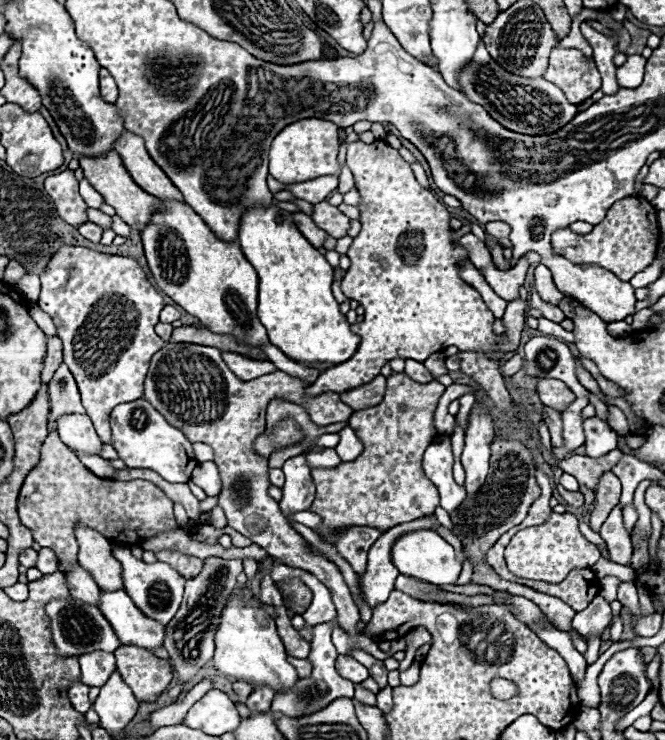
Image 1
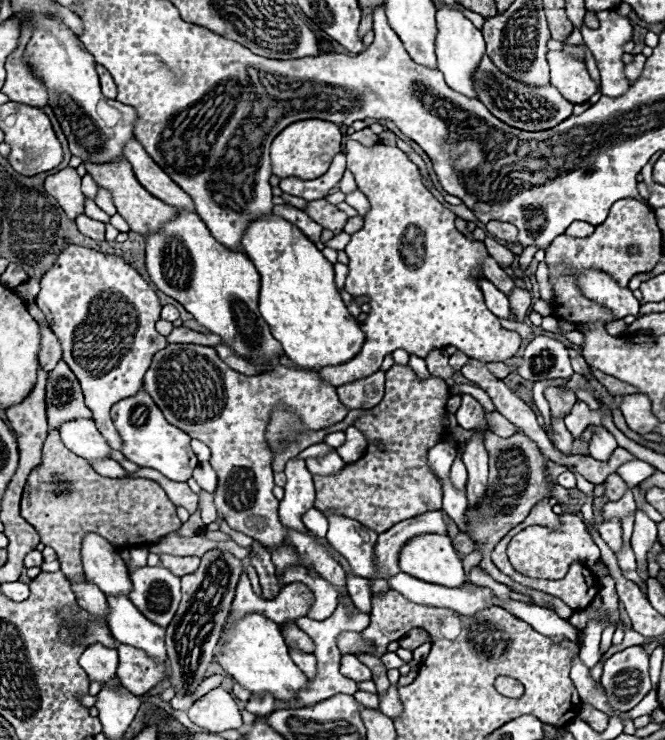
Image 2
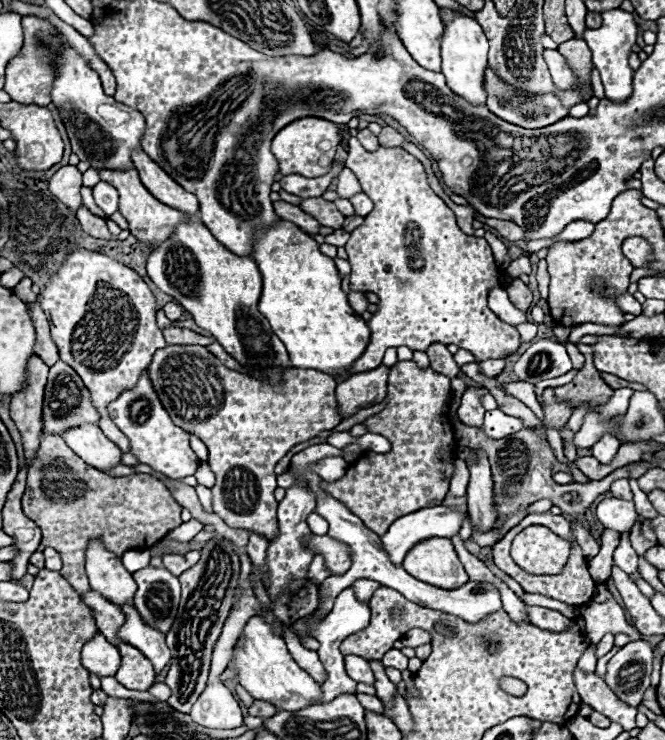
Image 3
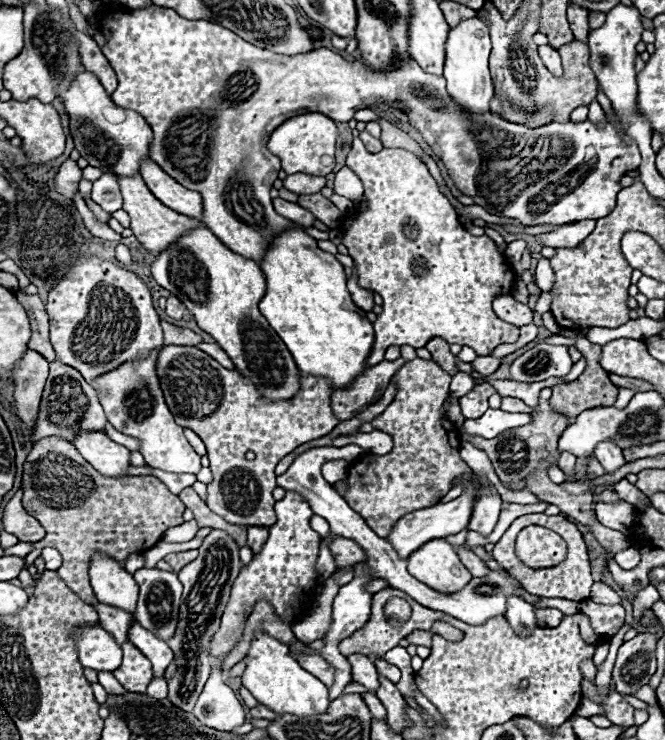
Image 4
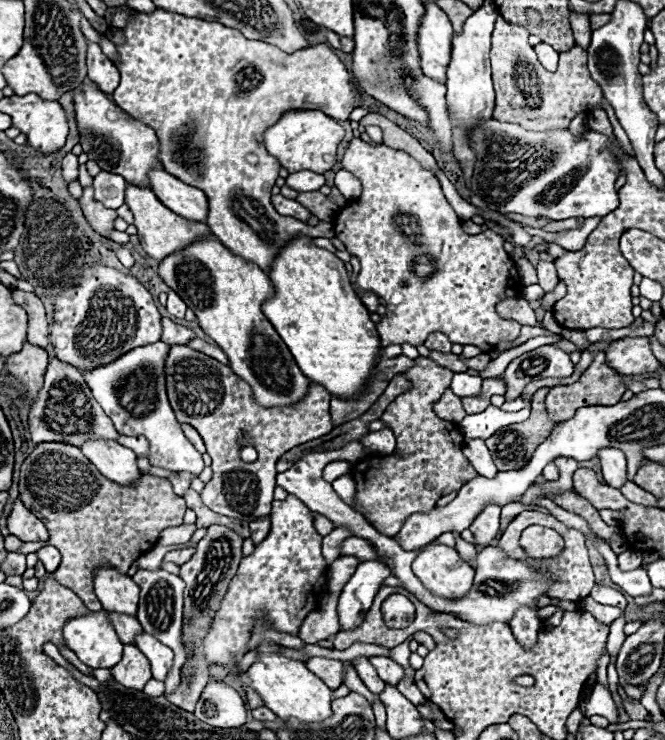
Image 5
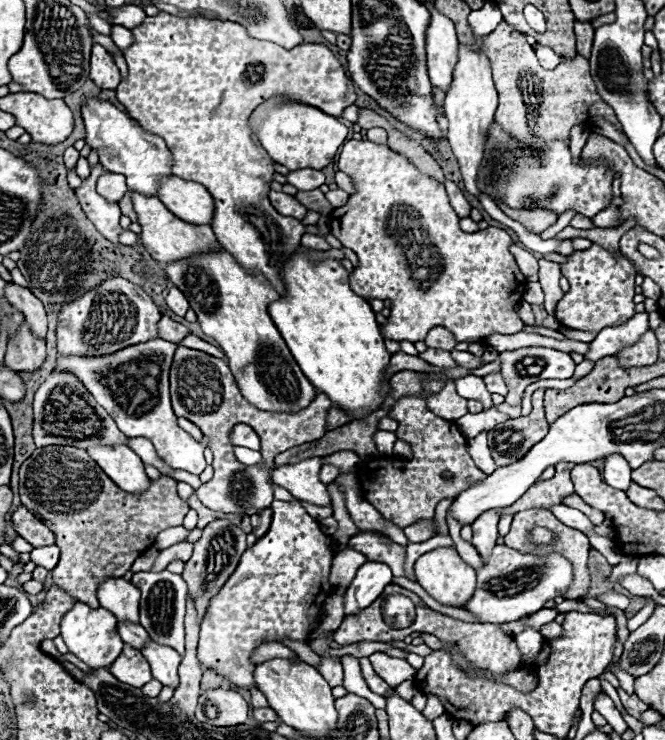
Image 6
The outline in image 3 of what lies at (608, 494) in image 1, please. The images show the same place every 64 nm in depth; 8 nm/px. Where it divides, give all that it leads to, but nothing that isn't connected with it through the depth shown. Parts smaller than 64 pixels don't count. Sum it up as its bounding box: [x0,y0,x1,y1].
[608,478,632,500]

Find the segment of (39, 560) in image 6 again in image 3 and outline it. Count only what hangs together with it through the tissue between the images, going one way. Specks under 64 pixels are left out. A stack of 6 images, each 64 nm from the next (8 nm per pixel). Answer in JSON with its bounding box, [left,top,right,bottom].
[44,548,62,570]

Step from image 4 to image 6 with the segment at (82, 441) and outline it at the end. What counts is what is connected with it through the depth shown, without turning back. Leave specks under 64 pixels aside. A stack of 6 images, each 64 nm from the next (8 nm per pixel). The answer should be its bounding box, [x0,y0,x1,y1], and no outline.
[86,446,150,492]

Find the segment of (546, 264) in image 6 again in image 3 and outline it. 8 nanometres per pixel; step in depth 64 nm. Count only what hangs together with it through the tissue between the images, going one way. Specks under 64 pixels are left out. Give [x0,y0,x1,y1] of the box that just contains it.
[536,260,550,298]

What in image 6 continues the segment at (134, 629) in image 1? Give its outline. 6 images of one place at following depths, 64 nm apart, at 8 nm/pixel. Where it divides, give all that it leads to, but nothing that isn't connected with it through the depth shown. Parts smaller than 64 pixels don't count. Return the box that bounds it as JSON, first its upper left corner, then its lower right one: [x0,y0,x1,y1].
[142,640,180,686]

